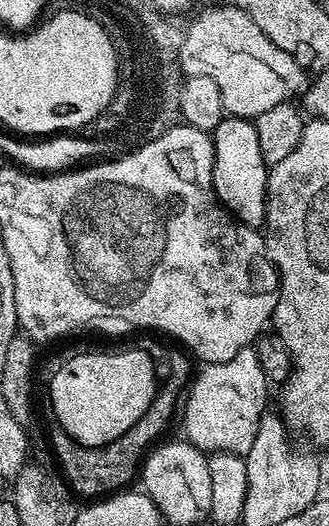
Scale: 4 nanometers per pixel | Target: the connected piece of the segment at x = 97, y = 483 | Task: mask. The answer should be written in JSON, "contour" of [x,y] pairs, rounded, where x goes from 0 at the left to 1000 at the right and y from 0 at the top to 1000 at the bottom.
{"contour":[[[447,644],[429,652],[429,665],[453,671],[453,679],[465,686],[477,741],[471,760],[459,764],[453,778],[441,778],[441,785],[429,785],[429,800],[416,800],[416,808],[404,808],[404,816],[368,823],[368,831],[356,831],[340,842],[322,842],[316,850],[252,850],[222,831],[210,831],[210,823],[198,823],[185,816],[167,816],[155,827],[155,850],[167,856],[170,869],[179,871],[179,888],[191,894],[207,922],[240,941],[325,945],[340,937],[371,935],[395,920],[386,916],[407,903],[413,909],[426,901],[441,867],[462,856],[474,837],[486,833],[480,827],[505,816],[508,802],[529,789],[535,795],[550,753],[587,713],[584,684],[553,665],[544,669],[529,667],[520,660],[492,660],[471,644]]]}

